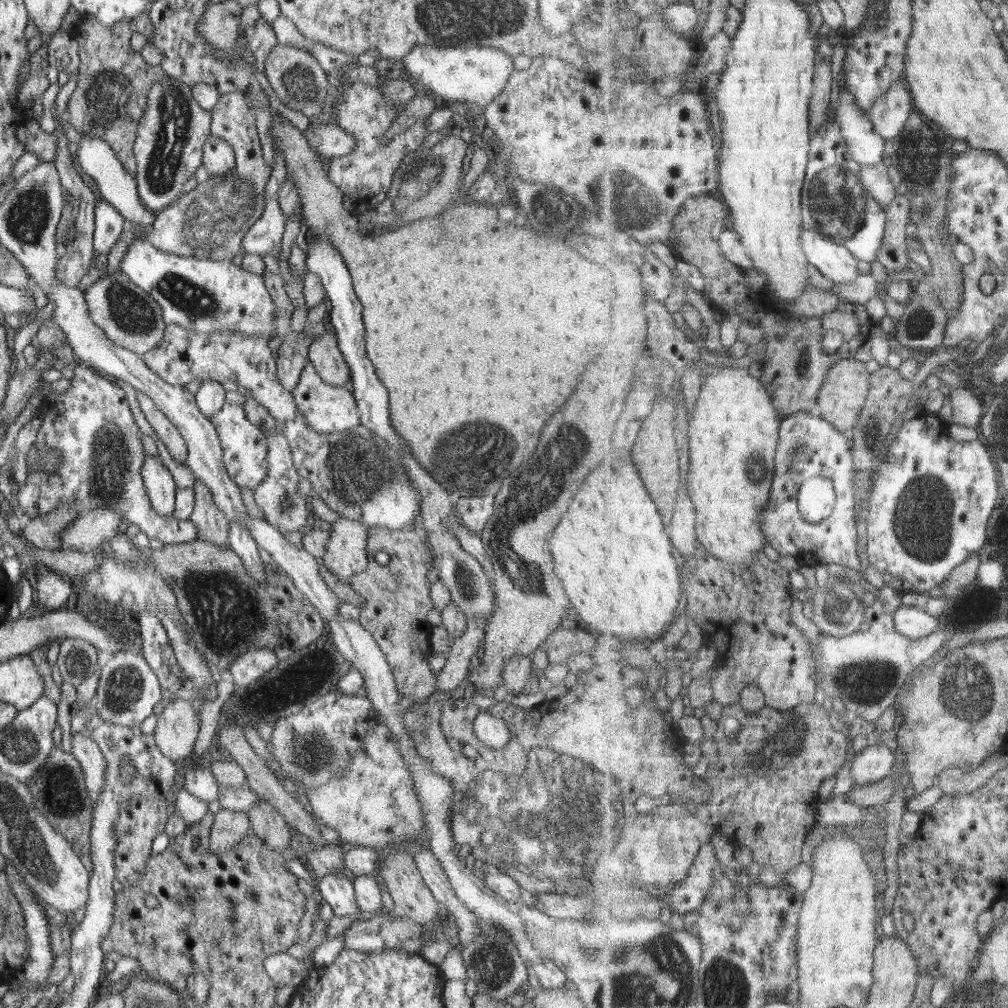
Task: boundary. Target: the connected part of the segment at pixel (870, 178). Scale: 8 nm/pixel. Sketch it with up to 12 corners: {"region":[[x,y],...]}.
{"region":[[864,164],[862,179],[880,209],[898,198],[890,165]]}

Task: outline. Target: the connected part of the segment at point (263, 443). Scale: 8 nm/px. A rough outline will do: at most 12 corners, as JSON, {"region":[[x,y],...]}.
{"region":[[233,386],[210,422],[227,474],[247,493],[268,477],[268,442]]}

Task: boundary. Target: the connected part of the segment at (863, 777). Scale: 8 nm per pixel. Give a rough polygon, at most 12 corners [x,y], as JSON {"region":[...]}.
{"region":[[871,742],[855,756],[856,784],[892,776],[900,758],[890,746]]}

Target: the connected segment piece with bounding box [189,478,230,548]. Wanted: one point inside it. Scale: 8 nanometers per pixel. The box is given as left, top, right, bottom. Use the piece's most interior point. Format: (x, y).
(211, 525)

